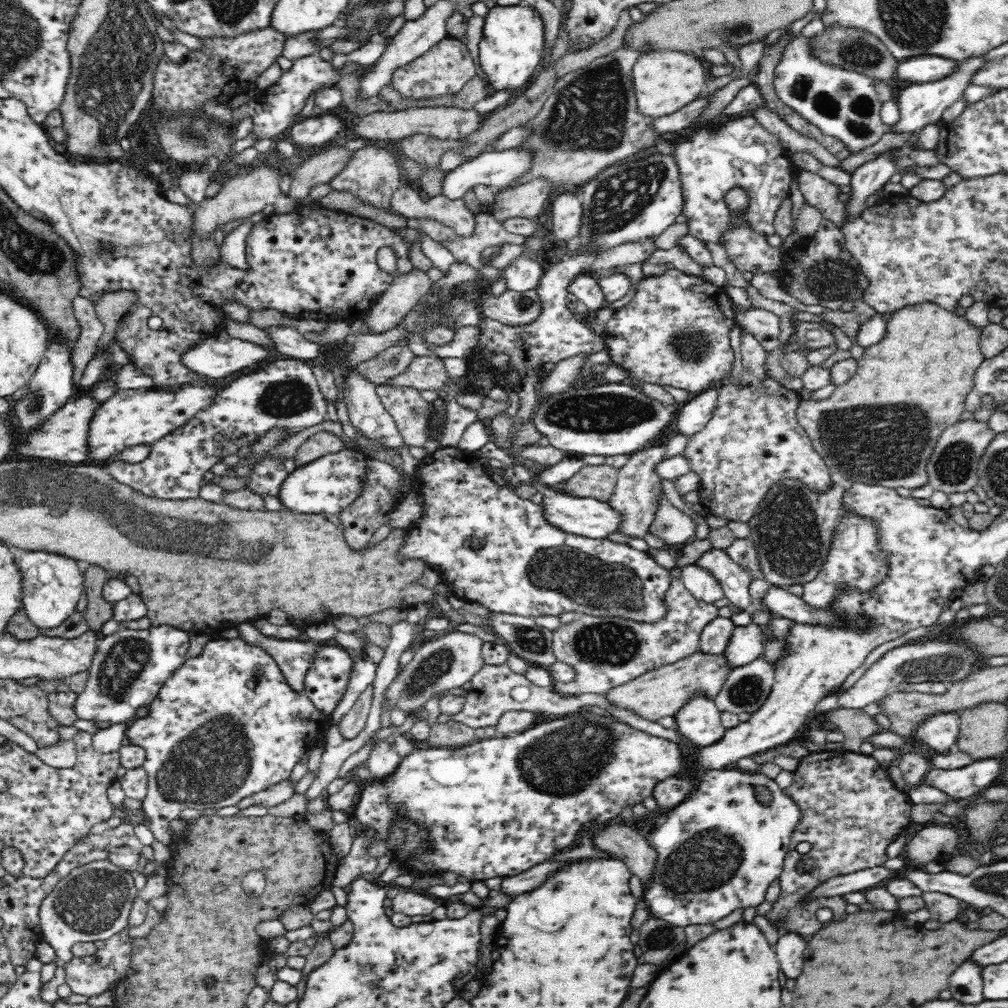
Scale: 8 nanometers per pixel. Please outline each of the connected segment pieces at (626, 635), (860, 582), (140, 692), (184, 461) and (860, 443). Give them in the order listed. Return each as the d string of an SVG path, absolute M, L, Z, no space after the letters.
M673 567L669 570L670 588L664 596L664 614L655 621L644 622L627 619L620 616L592 616L581 615L568 624L560 625L553 630L552 650L556 660L570 664L576 669L576 680L570 684L552 682L553 691L562 696L580 696L580 694L604 694L612 687L620 686L629 680L636 679L647 672L652 672L684 660L699 652L699 640L702 629L715 618L718 618L718 609L713 604L697 600L684 585L682 569Z
M856 515L842 516L842 520L840 520L840 524L838 524L838 529L838 540L833 546L833 549L830 549L826 565L822 568L823 571L821 571L814 580L804 583L803 586L804 592L802 592L801 598L806 605L812 608L826 608L826 606L834 600L836 592L840 592L840 588L854 588L854 586L856 586L859 590L872 590L872 588L883 579L888 568L887 558L885 558L885 554L879 550L879 545L876 540L878 527L876 527L870 519L862 519L862 517L856 517Z
M150 626L146 630L121 628L111 635L98 640L95 646L89 678L85 689L78 694L75 711L78 718L95 720L103 725L130 724L135 720L136 711L150 706L168 678L172 678L186 662L190 650L190 633L172 626Z
M277 359L268 364L262 364L258 370L234 380L214 398L214 406L202 410L174 430L172 434L164 436L162 440L150 445L149 456L139 464L126 464L114 461L108 464L108 475L120 484L130 485L138 494L148 497L156 497L164 500L185 501L186 499L198 499L200 488L205 484L203 476L209 472L213 465L220 463L228 454L236 454L245 444L251 445L257 436L264 434L273 426L286 427L290 433L296 434L304 428L314 426L322 422L326 413L326 397L322 395L318 386L312 363L302 359Z
M932 301L919 302L916 305L906 305L904 308L890 313L885 321L884 336L880 339L880 342L864 349L863 355L857 360L856 372L848 382L835 388L833 395L825 401L816 403L816 401L802 399L796 407L797 421L810 437L813 449L820 453L820 457L828 466L830 472L838 472L844 478L852 478L856 482L864 482L866 480L868 484L888 489L902 487L913 490L926 485L928 483L927 464L936 447L937 440L946 428L960 421L960 415L965 410L966 397L973 387L973 372L985 359L979 347L980 332L981 328L978 325L974 325L974 323L970 323L966 317L958 315L954 310L946 309Z

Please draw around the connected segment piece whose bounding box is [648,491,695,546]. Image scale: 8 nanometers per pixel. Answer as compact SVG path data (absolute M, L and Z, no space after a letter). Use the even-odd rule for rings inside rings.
M663 491L660 492L656 512L654 512L654 520L648 528L648 533L652 537L662 540L666 545L672 546L686 545L695 538L691 518L672 504Z

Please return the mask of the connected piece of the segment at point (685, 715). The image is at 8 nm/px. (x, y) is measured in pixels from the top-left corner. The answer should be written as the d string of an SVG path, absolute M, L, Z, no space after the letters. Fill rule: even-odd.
M704 692L700 696L692 696L673 717L676 731L700 747L721 740L726 732L720 709L714 700L704 696Z

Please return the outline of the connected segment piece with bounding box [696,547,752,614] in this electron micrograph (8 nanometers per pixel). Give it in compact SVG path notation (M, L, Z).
M712 547L696 565L702 565L706 570L710 570L719 580L733 614L752 610L752 596L749 594L752 580L747 572L729 559L725 549Z

